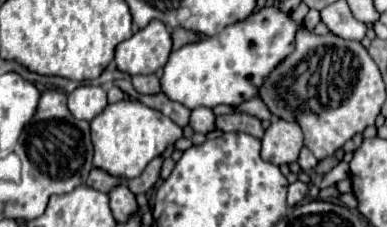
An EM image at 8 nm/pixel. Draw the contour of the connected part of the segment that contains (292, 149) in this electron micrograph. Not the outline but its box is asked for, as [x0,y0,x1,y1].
[261,118,303,166]

